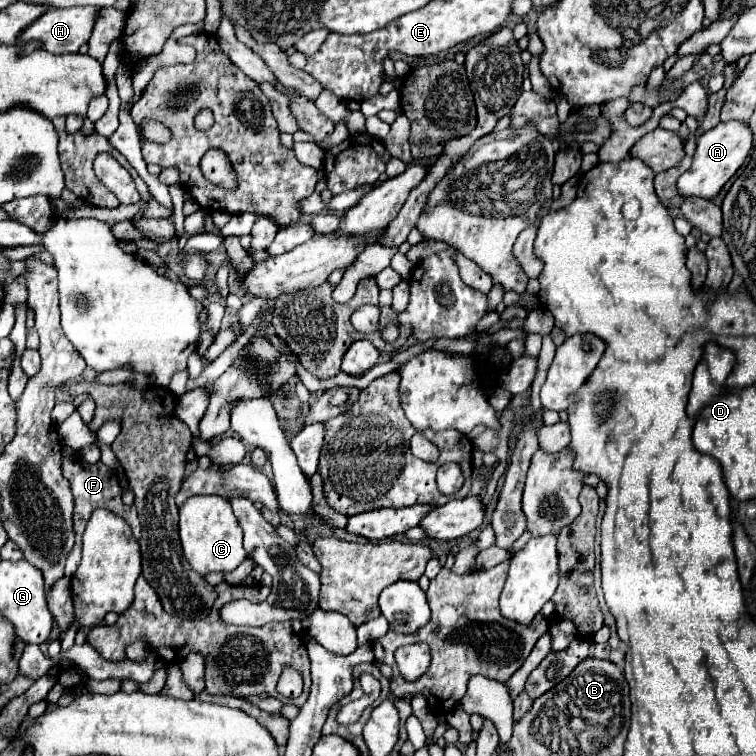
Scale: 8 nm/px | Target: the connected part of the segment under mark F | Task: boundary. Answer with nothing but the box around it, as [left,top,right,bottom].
[61,458,141,578]

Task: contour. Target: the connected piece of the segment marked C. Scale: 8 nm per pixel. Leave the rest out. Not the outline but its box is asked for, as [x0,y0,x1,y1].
[179,496,247,576]

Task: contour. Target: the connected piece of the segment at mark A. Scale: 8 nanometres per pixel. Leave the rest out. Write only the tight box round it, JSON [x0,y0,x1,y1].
[677,122,753,200]

